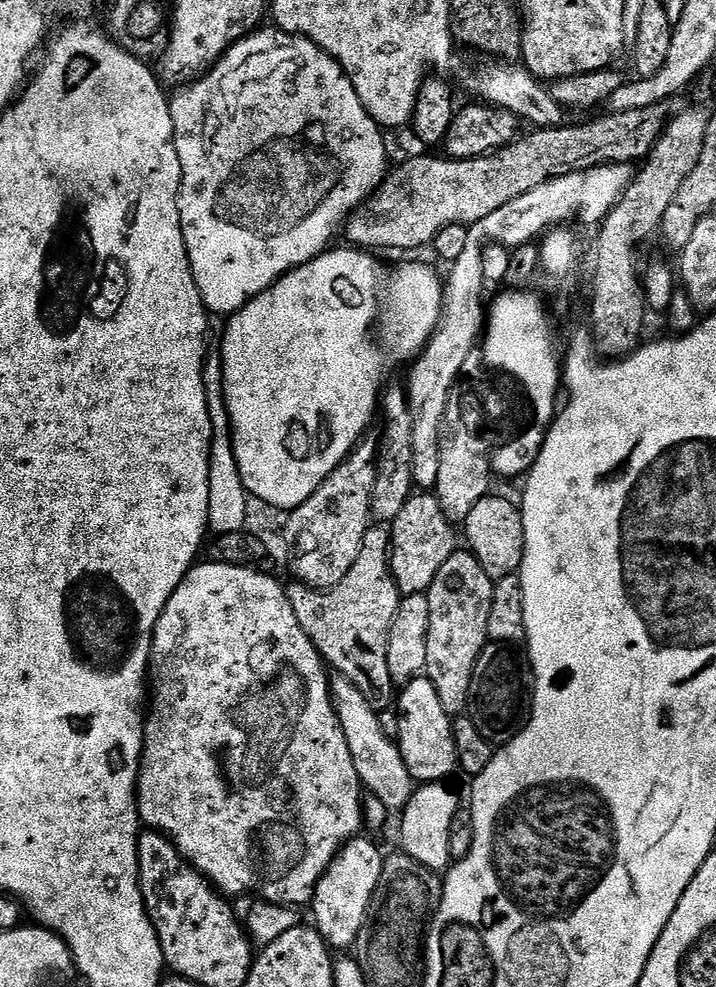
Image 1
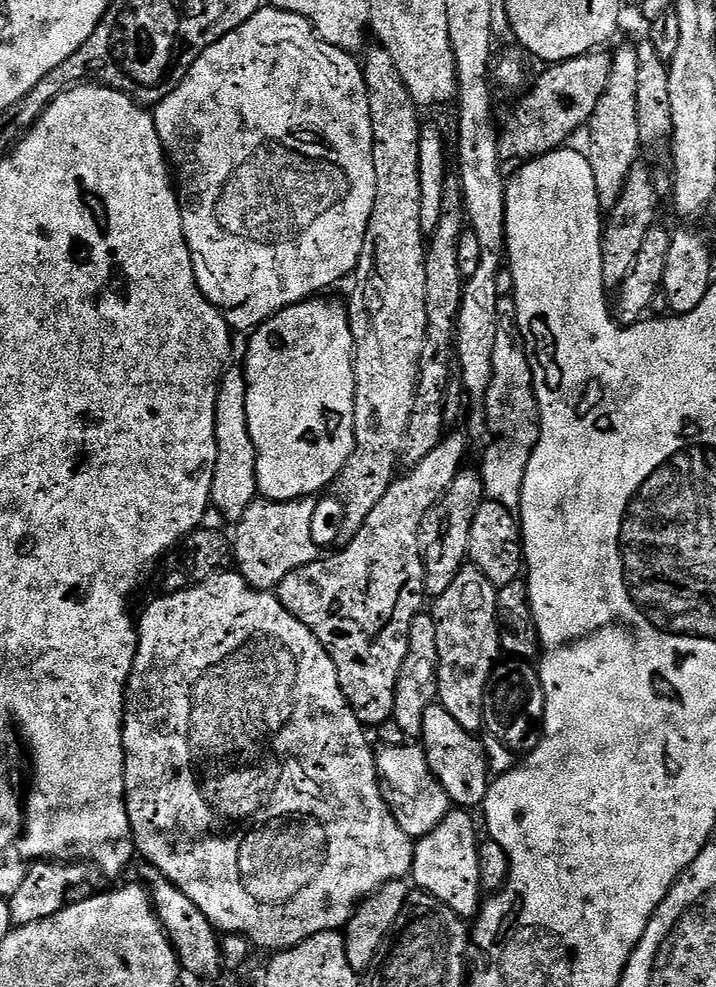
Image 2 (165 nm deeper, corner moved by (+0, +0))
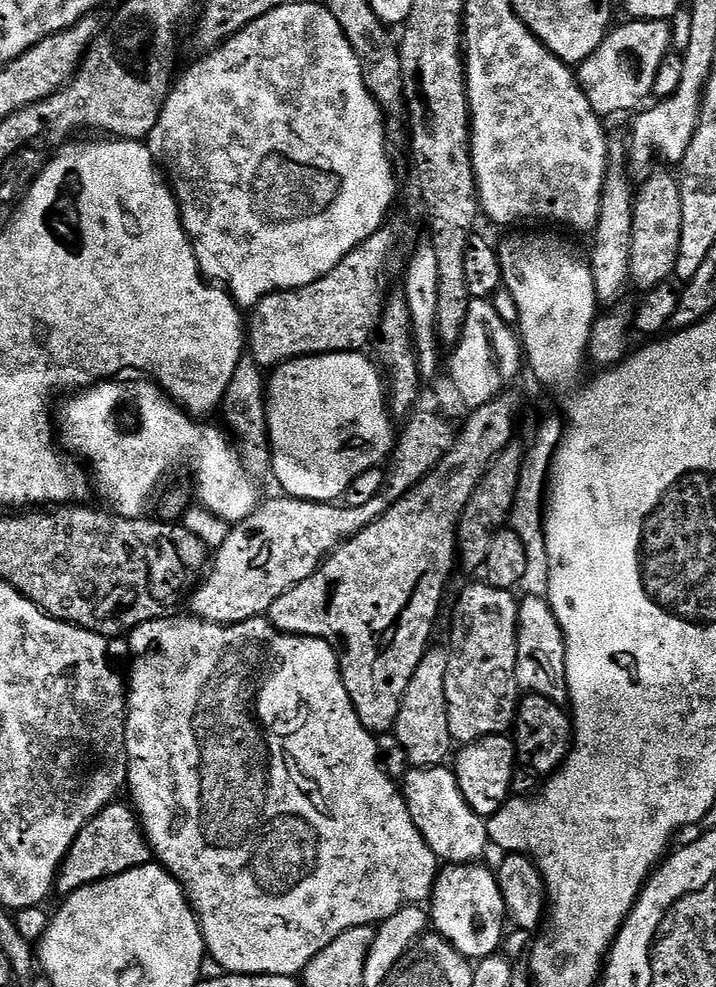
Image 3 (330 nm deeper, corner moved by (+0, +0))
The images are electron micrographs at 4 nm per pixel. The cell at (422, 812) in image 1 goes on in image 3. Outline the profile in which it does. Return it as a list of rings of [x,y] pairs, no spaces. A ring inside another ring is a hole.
[[[449,863],[447,866],[449,868],[441,867],[439,869],[437,878],[436,878],[436,885],[432,887],[432,894],[430,897],[430,905],[432,904],[432,908],[430,907],[430,924],[433,929],[439,935],[443,936],[444,939],[450,941],[454,946],[454,950],[456,952],[462,953],[464,957],[467,958],[469,962],[479,962],[487,958],[487,956],[494,956],[497,955],[501,951],[500,948],[500,939],[502,941],[505,939],[506,931],[504,932],[504,924],[506,925],[506,913],[504,911],[504,899],[502,898],[502,890],[500,889],[500,883],[496,881],[496,874],[495,871],[490,867],[487,868],[484,864],[452,864]]]

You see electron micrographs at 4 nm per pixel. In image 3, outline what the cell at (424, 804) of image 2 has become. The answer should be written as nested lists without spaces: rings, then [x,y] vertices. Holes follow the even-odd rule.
[[[451,767],[412,768],[408,772],[402,783],[402,794],[415,828],[428,843],[437,861],[447,861],[448,852],[472,852],[475,848],[484,852],[490,848],[485,817],[479,816],[466,802]]]

